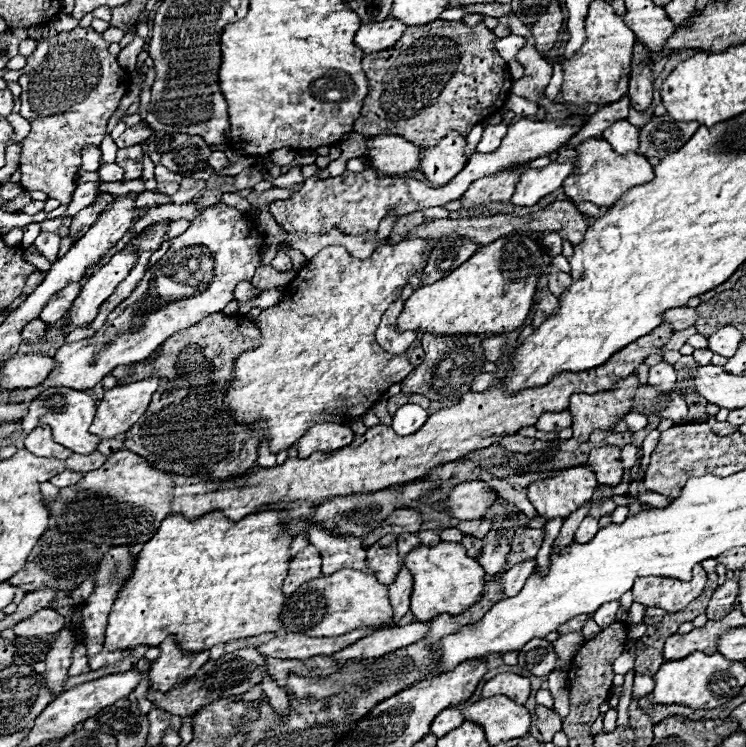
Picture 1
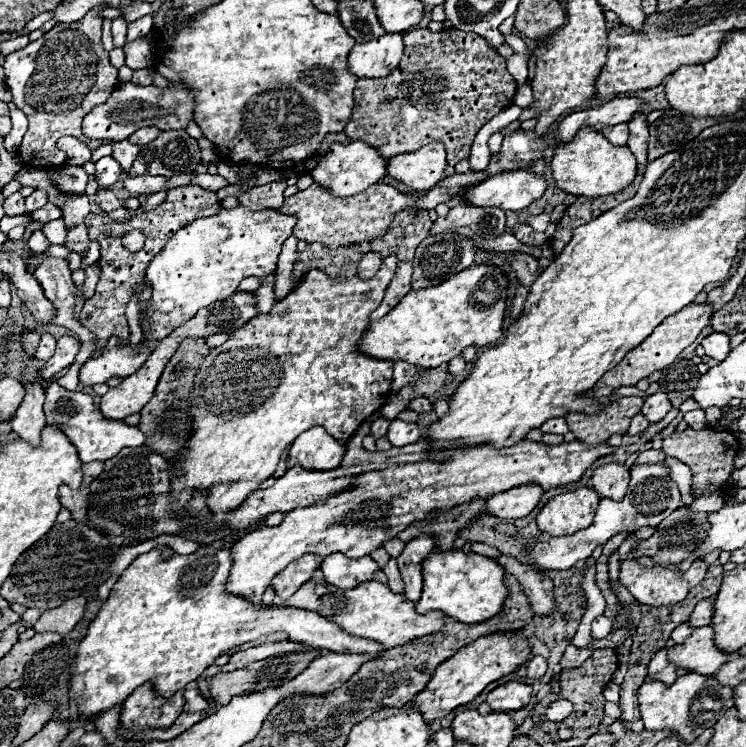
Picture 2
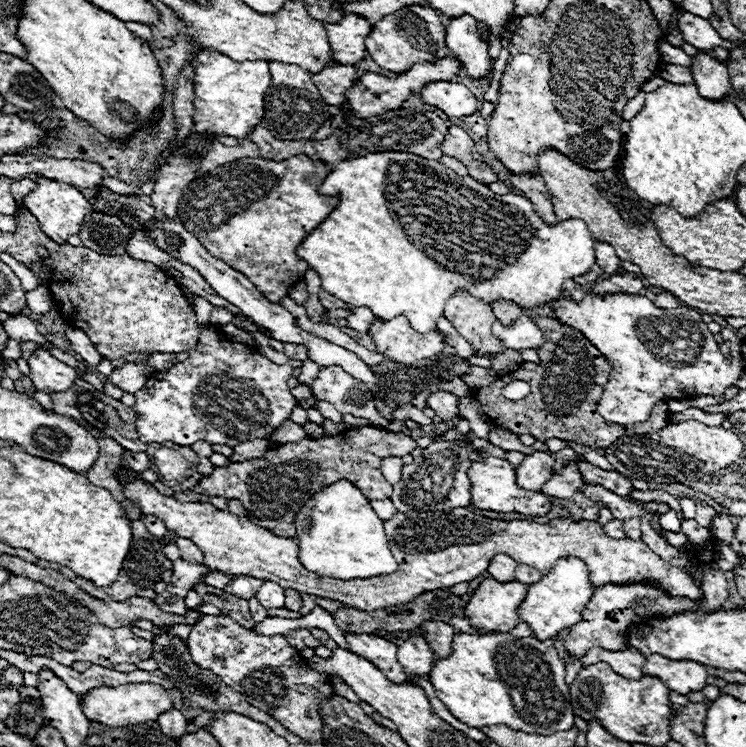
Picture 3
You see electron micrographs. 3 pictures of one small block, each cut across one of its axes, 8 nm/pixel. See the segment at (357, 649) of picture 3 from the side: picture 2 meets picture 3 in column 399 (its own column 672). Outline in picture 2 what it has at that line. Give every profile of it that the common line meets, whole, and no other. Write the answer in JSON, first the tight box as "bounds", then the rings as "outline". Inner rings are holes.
{"bounds":[648,648,676,684],"outline":[[[668,648],[658,650],[648,666],[648,680],[664,680],[666,684],[672,684],[676,680],[676,666],[668,660]]]}

